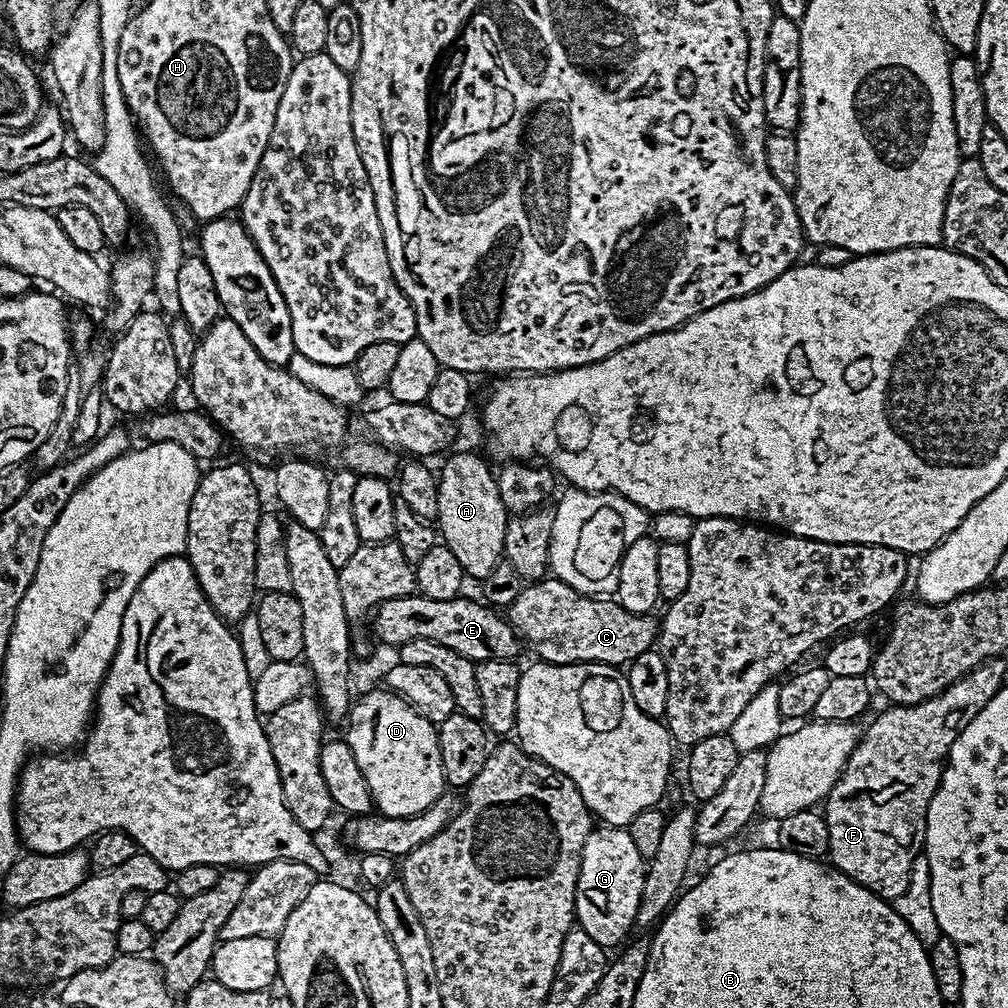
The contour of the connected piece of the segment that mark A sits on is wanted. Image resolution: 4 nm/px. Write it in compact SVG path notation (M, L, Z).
M455 452L438 472L438 532L442 543L458 558L465 577L482 582L503 557L510 513L502 506L493 469L488 469L487 462L472 452Z

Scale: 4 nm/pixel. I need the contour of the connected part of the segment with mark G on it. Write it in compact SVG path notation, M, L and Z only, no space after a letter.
M597 827L590 838L586 838L586 846L580 853L582 862L576 887L576 924L605 950L615 949L625 943L624 935L633 931L639 898L642 897L646 862L634 847L634 838L630 838L630 834L622 828Z

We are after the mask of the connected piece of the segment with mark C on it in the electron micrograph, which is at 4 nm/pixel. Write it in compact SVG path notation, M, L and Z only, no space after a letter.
M545 578L529 583L506 609L506 619L525 645L537 652L545 664L610 664L627 666L638 654L653 651L660 635L660 624L652 614L626 610L615 599L585 596L566 582Z

